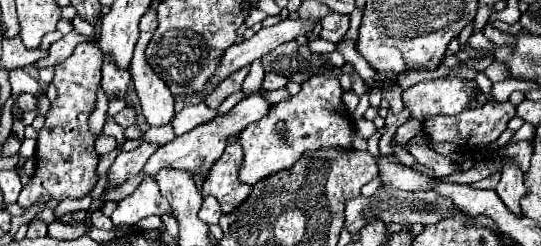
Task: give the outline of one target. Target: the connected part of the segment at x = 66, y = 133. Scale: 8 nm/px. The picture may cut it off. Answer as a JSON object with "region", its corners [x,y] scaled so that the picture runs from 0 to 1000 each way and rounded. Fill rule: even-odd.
{"region":[[[150,175],[131,232],[102,264],[98,346],[105,354],[105,411],[94,427],[79,524],[68,541],[68,695],[54,744],[43,752],[31,809],[35,833],[54,841],[79,793],[94,793],[98,809],[150,809],[172,768],[183,630],[172,598],[176,549],[165,541],[161,484],[176,443],[176,386],[187,346],[187,256],[190,215],[179,175]]]}

